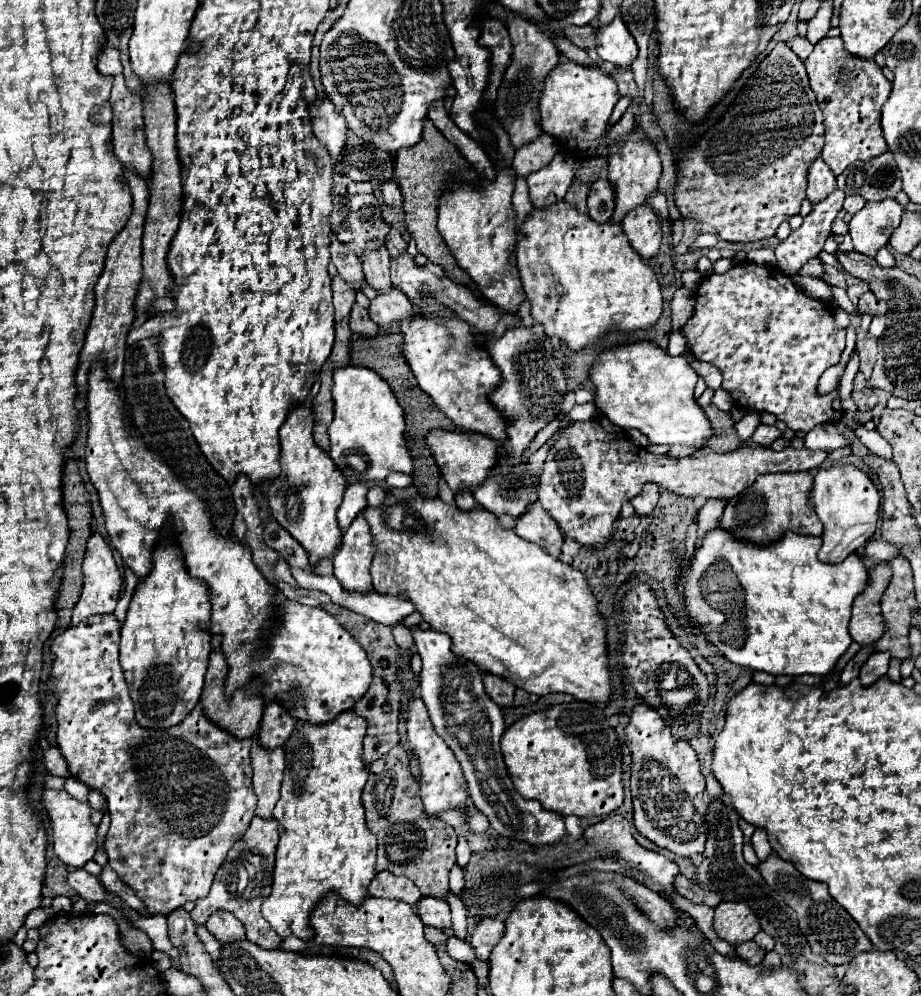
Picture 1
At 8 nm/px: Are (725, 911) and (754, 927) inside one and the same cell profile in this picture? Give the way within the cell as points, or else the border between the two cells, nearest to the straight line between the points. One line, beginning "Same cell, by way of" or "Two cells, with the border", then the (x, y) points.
Same cell, by way of (744, 936)

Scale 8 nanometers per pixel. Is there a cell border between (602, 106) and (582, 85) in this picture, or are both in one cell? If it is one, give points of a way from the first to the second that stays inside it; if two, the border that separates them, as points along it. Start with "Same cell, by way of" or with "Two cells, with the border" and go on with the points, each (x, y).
Same cell, by way of (598, 97)

